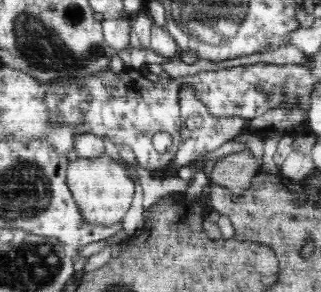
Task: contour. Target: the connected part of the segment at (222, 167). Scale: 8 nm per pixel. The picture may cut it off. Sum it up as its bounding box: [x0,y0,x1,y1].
[210,149,261,195]

